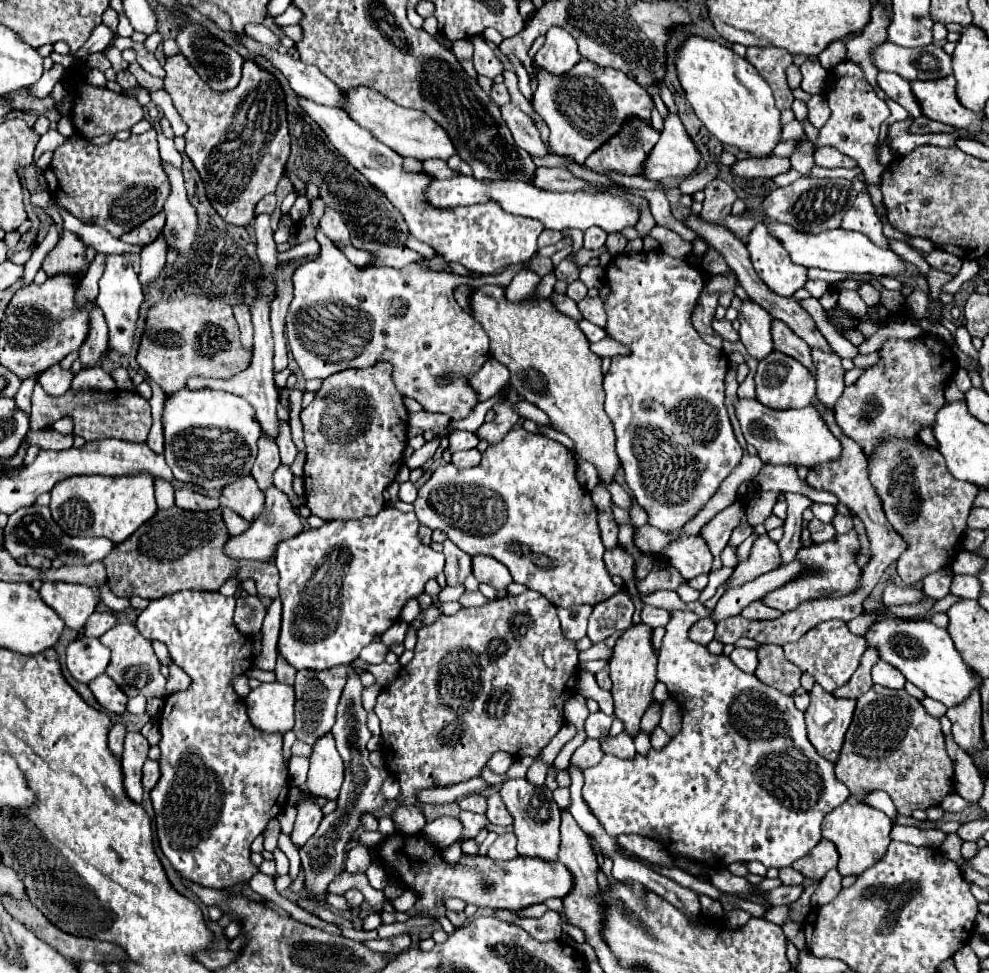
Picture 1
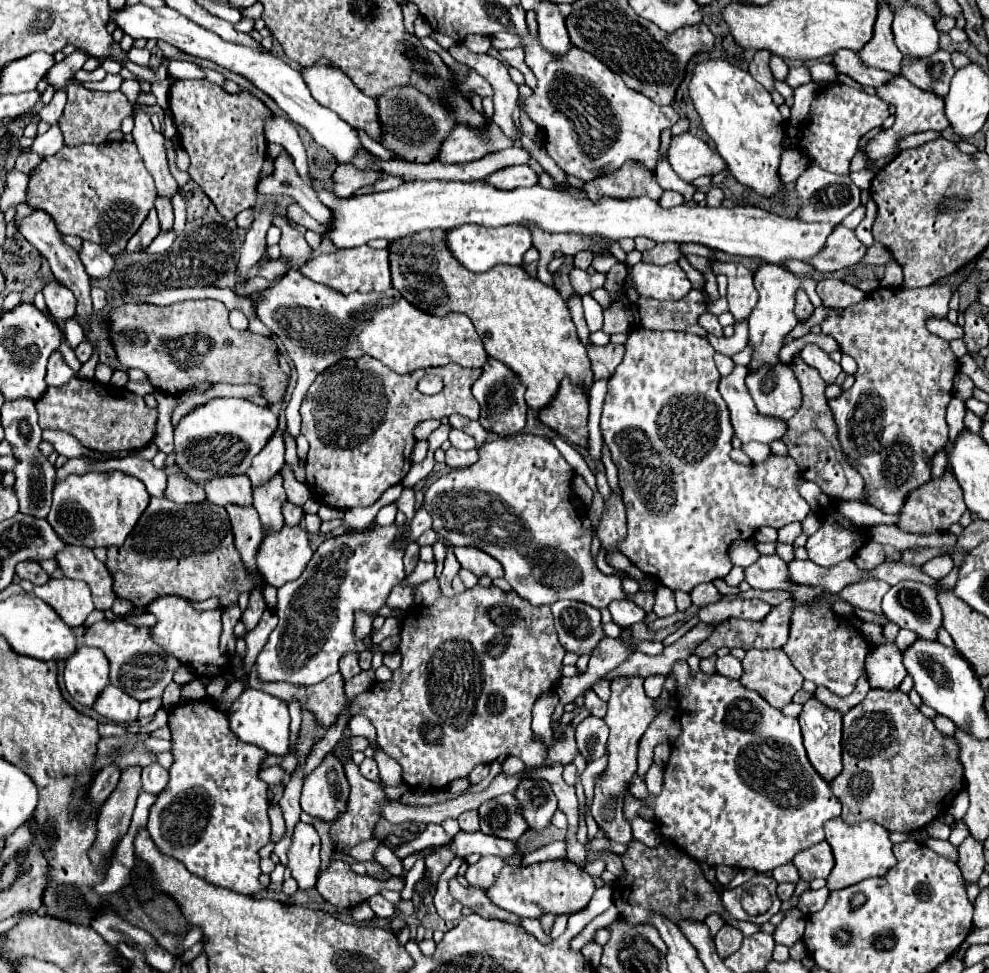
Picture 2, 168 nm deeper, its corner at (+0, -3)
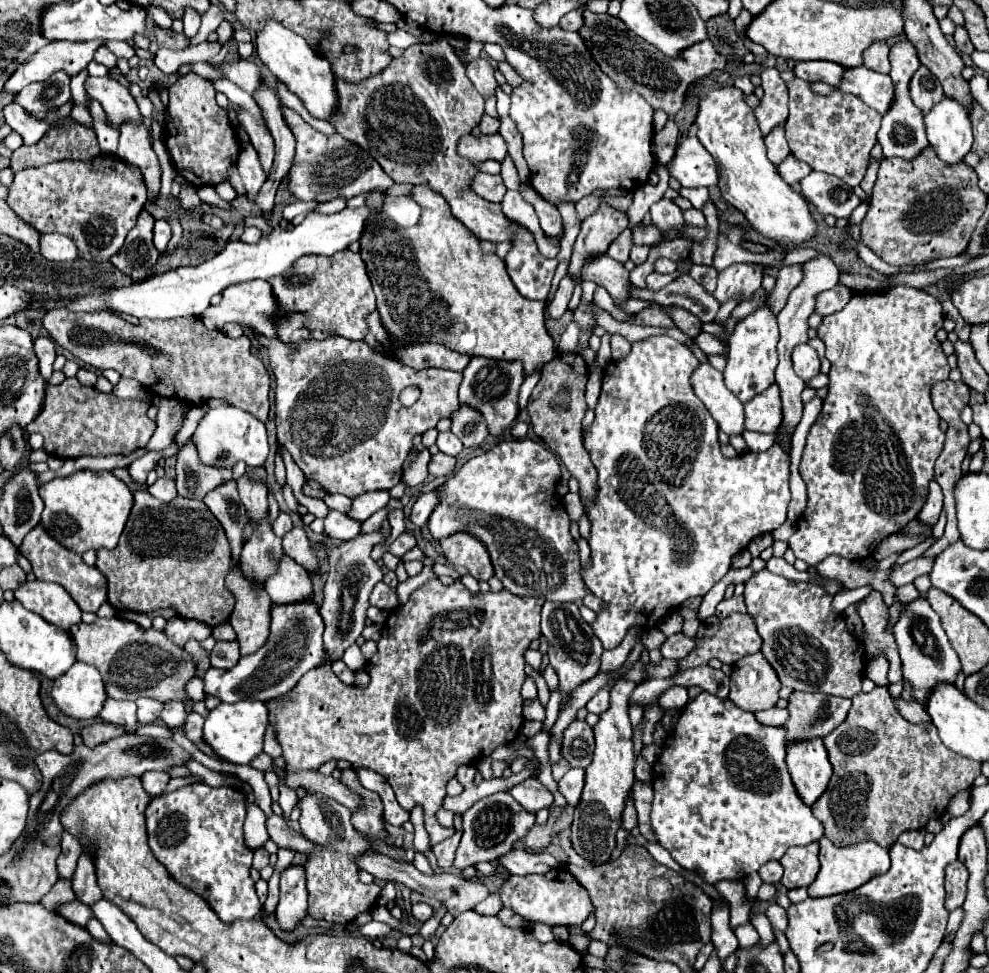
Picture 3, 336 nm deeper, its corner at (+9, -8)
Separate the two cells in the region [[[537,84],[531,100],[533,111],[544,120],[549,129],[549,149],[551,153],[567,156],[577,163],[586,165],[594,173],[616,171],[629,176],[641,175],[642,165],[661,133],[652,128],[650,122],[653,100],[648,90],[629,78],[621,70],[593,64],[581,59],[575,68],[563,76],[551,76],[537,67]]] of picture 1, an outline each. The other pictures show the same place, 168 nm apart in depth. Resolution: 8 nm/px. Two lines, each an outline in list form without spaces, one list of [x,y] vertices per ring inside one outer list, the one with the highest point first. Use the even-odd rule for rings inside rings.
[[[581,59],[563,76],[551,76],[537,67],[537,84],[531,100],[533,111],[549,129],[551,153],[567,156],[583,165],[591,152],[616,134],[625,119],[638,116],[650,122],[653,100],[648,90],[621,70]]]
[[[638,116],[628,117],[628,119],[625,119],[624,124],[621,125],[621,128],[617,129],[616,134],[604,141],[604,144],[601,144],[600,148],[596,149],[595,152],[590,153],[583,165],[599,174],[605,171],[616,171],[619,174],[629,176],[641,175],[644,160],[658,142],[660,135],[661,133],[654,130],[649,121]]]

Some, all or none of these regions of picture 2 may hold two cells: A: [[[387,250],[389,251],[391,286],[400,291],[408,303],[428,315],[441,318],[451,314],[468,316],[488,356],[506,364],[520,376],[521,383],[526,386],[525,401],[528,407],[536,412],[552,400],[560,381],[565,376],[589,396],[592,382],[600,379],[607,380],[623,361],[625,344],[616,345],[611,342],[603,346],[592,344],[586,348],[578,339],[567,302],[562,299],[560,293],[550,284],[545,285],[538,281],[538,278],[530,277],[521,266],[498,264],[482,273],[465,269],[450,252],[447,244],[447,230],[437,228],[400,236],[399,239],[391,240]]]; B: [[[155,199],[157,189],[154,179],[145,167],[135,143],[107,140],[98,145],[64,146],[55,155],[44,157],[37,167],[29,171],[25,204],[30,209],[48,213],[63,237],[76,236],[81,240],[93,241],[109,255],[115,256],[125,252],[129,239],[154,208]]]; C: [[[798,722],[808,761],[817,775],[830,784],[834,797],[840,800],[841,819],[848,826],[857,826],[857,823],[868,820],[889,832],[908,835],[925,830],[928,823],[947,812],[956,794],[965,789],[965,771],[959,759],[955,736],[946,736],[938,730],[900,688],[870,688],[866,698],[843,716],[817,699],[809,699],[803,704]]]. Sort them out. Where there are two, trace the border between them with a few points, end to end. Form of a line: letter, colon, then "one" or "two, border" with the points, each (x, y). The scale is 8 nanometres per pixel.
A: two, border (587, 348), (586, 352), (593, 380)
B: one
C: two, border (842, 716), (840, 740), (842, 768), (828, 783)

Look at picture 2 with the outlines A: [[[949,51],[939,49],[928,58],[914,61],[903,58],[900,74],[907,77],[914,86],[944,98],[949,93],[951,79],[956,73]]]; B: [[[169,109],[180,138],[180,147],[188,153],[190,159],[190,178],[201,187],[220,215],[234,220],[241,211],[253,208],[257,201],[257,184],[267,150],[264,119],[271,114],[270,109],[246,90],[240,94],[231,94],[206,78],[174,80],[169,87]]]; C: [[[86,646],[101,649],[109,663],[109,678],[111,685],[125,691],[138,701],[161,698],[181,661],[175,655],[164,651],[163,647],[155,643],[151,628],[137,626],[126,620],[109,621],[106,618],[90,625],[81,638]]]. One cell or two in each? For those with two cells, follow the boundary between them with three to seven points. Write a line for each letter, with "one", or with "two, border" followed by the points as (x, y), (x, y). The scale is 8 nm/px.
A: one
B: one
C: one

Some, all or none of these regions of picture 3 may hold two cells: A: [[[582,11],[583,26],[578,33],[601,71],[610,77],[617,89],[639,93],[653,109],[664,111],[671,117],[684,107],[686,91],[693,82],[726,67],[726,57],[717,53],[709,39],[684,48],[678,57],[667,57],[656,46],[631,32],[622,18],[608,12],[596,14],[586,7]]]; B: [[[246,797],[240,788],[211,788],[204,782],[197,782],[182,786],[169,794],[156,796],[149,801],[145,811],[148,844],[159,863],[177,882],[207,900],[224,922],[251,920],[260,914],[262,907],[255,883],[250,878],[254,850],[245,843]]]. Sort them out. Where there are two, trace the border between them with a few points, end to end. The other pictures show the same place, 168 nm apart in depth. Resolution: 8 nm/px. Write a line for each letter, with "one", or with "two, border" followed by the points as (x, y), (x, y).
A: one
B: one

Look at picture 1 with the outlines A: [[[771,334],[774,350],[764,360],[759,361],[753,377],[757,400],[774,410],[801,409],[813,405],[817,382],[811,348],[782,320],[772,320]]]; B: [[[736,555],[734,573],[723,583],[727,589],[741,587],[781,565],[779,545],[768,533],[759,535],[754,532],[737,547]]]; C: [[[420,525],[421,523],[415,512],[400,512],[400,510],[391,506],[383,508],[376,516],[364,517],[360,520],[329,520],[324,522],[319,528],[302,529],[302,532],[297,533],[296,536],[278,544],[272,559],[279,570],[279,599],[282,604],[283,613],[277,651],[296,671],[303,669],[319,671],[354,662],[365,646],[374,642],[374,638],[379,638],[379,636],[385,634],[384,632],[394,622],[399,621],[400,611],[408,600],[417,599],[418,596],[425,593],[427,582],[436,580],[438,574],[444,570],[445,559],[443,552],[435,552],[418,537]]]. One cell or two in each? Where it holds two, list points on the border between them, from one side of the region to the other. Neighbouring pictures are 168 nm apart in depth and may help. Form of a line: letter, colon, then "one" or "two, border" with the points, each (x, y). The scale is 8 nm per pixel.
A: two, border (774, 350), (778, 349), (791, 355), (813, 374)
B: two, border (758, 534), (751, 545), (749, 556), (737, 563)
C: one

